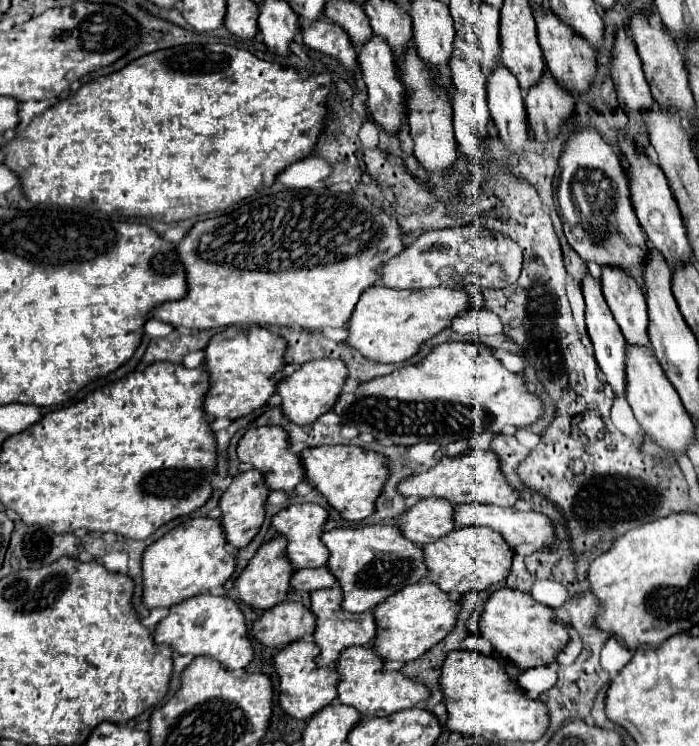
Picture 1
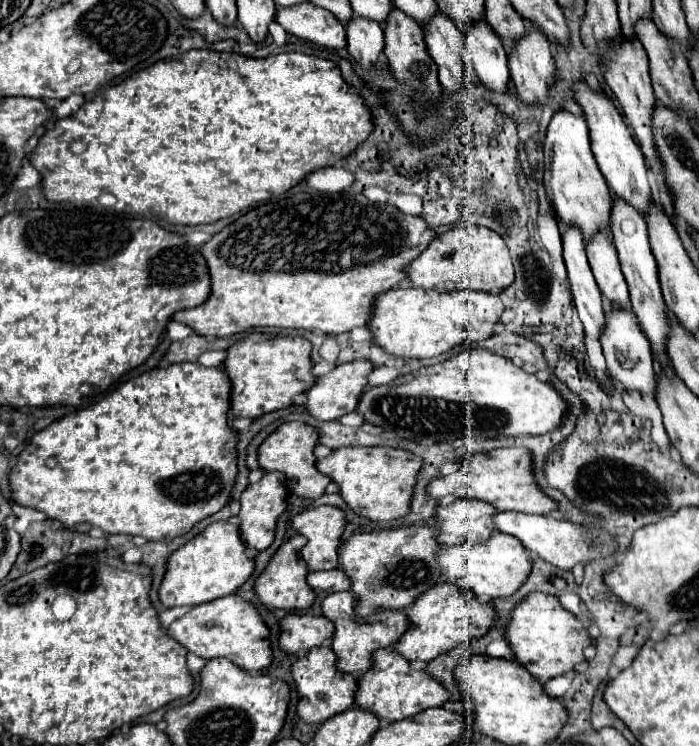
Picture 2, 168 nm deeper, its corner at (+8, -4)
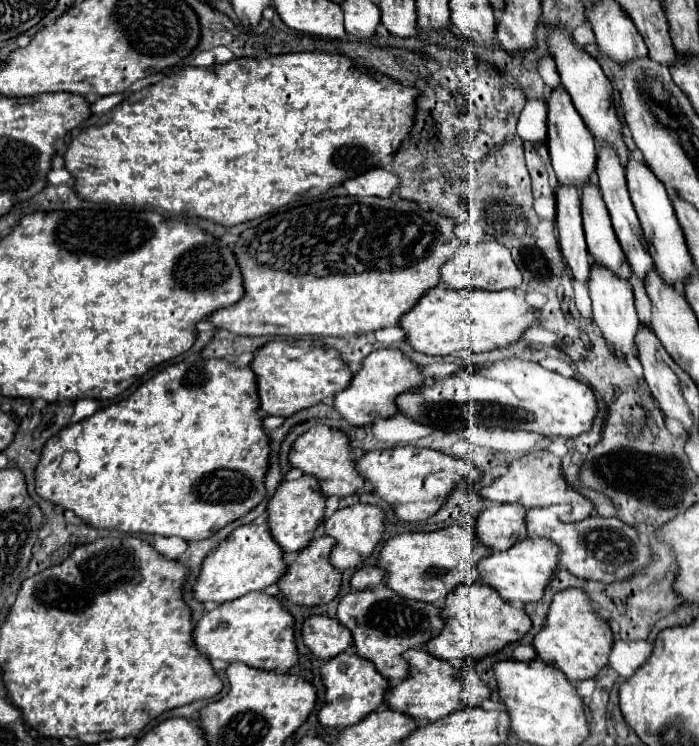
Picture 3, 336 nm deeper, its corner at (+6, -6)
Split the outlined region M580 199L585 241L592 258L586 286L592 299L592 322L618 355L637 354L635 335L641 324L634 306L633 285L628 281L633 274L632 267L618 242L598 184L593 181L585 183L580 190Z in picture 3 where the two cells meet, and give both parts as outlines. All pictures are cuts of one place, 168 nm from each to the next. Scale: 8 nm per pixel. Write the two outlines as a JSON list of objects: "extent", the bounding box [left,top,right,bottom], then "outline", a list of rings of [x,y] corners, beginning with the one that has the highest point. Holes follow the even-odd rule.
[{"extent":[580,183,632,279],"outline":[[[585,183],[580,199],[585,241],[592,261],[611,269],[617,276],[630,279],[632,267],[618,242],[598,184]]]},{"extent":[586,261,641,357],"outline":[[[592,261],[586,286],[590,293],[589,297],[592,299],[593,324],[605,337],[607,344],[623,357],[629,353],[637,354],[635,335],[641,325],[634,306],[633,285],[628,280]]]}]

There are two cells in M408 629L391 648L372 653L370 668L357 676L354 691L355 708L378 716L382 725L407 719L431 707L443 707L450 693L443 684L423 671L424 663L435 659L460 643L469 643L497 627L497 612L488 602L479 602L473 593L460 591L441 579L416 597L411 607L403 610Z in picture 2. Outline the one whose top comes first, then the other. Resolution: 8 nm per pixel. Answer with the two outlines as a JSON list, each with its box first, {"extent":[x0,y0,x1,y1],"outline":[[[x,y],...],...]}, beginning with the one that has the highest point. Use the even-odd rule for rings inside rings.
[{"extent":[391,579,497,663],"outline":[[[441,579],[427,591],[416,597],[411,607],[403,610],[408,621],[408,629],[391,650],[402,656],[409,663],[427,663],[460,643],[469,643],[475,638],[484,636],[489,630],[497,627],[497,612],[488,602],[479,602],[473,593],[460,591],[454,585]]]},{"extent":[354,648,451,725],"outline":[[[391,648],[375,650],[371,660],[370,668],[357,676],[354,707],[378,716],[382,725],[413,717],[431,707],[443,707],[451,696],[443,684],[423,671],[422,663],[409,663]]]}]

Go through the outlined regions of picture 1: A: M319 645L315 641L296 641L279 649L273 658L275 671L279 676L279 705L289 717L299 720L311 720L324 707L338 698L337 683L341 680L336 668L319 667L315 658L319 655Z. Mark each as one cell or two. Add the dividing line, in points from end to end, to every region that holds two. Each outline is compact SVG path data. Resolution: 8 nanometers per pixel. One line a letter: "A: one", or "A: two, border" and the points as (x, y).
A: one

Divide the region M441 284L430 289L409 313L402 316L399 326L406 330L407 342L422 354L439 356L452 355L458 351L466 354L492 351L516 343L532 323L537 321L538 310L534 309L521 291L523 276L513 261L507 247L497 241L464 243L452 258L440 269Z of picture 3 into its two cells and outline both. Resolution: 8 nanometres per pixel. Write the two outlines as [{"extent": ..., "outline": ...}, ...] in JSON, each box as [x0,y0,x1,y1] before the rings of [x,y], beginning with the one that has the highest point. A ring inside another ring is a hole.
[{"extent":[440,240,523,292],"outline":[[[495,240],[462,244],[456,254],[442,265],[440,276],[441,284],[447,288],[474,288],[493,292],[507,289],[520,291],[523,282],[522,273],[507,247]]]},{"extent":[399,284,538,358],"outline":[[[439,284],[437,288],[430,289],[423,295],[409,313],[402,316],[399,326],[406,330],[407,342],[417,352],[444,358],[444,355],[452,355],[458,351],[467,351],[466,354],[470,355],[508,347],[516,343],[526,329],[537,321],[537,314],[538,310],[528,303],[525,293],[521,290],[507,289],[493,292],[474,288],[452,289]]]}]

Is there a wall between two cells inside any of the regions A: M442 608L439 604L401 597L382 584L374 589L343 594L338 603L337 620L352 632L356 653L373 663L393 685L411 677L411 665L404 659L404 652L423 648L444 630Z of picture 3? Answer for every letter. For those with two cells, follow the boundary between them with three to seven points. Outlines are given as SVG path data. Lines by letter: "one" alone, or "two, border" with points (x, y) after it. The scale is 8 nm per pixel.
A: one

